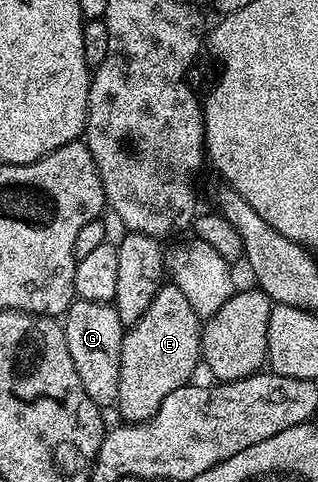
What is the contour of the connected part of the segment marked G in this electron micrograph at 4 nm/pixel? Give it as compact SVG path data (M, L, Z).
M79 298L73 299L62 317L62 323L66 334L66 347L70 350L70 358L74 360L74 370L78 370L78 378L82 378L86 394L90 394L92 401L99 404L101 409L111 409L118 398L118 370L125 324L118 318L112 304Z

